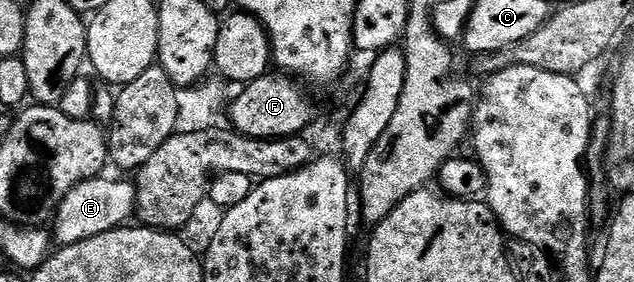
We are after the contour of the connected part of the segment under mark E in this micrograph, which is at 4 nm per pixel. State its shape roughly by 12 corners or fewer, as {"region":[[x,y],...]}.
{"region":[[98,177],[61,200],[51,224],[58,244],[126,226],[134,184]]}

